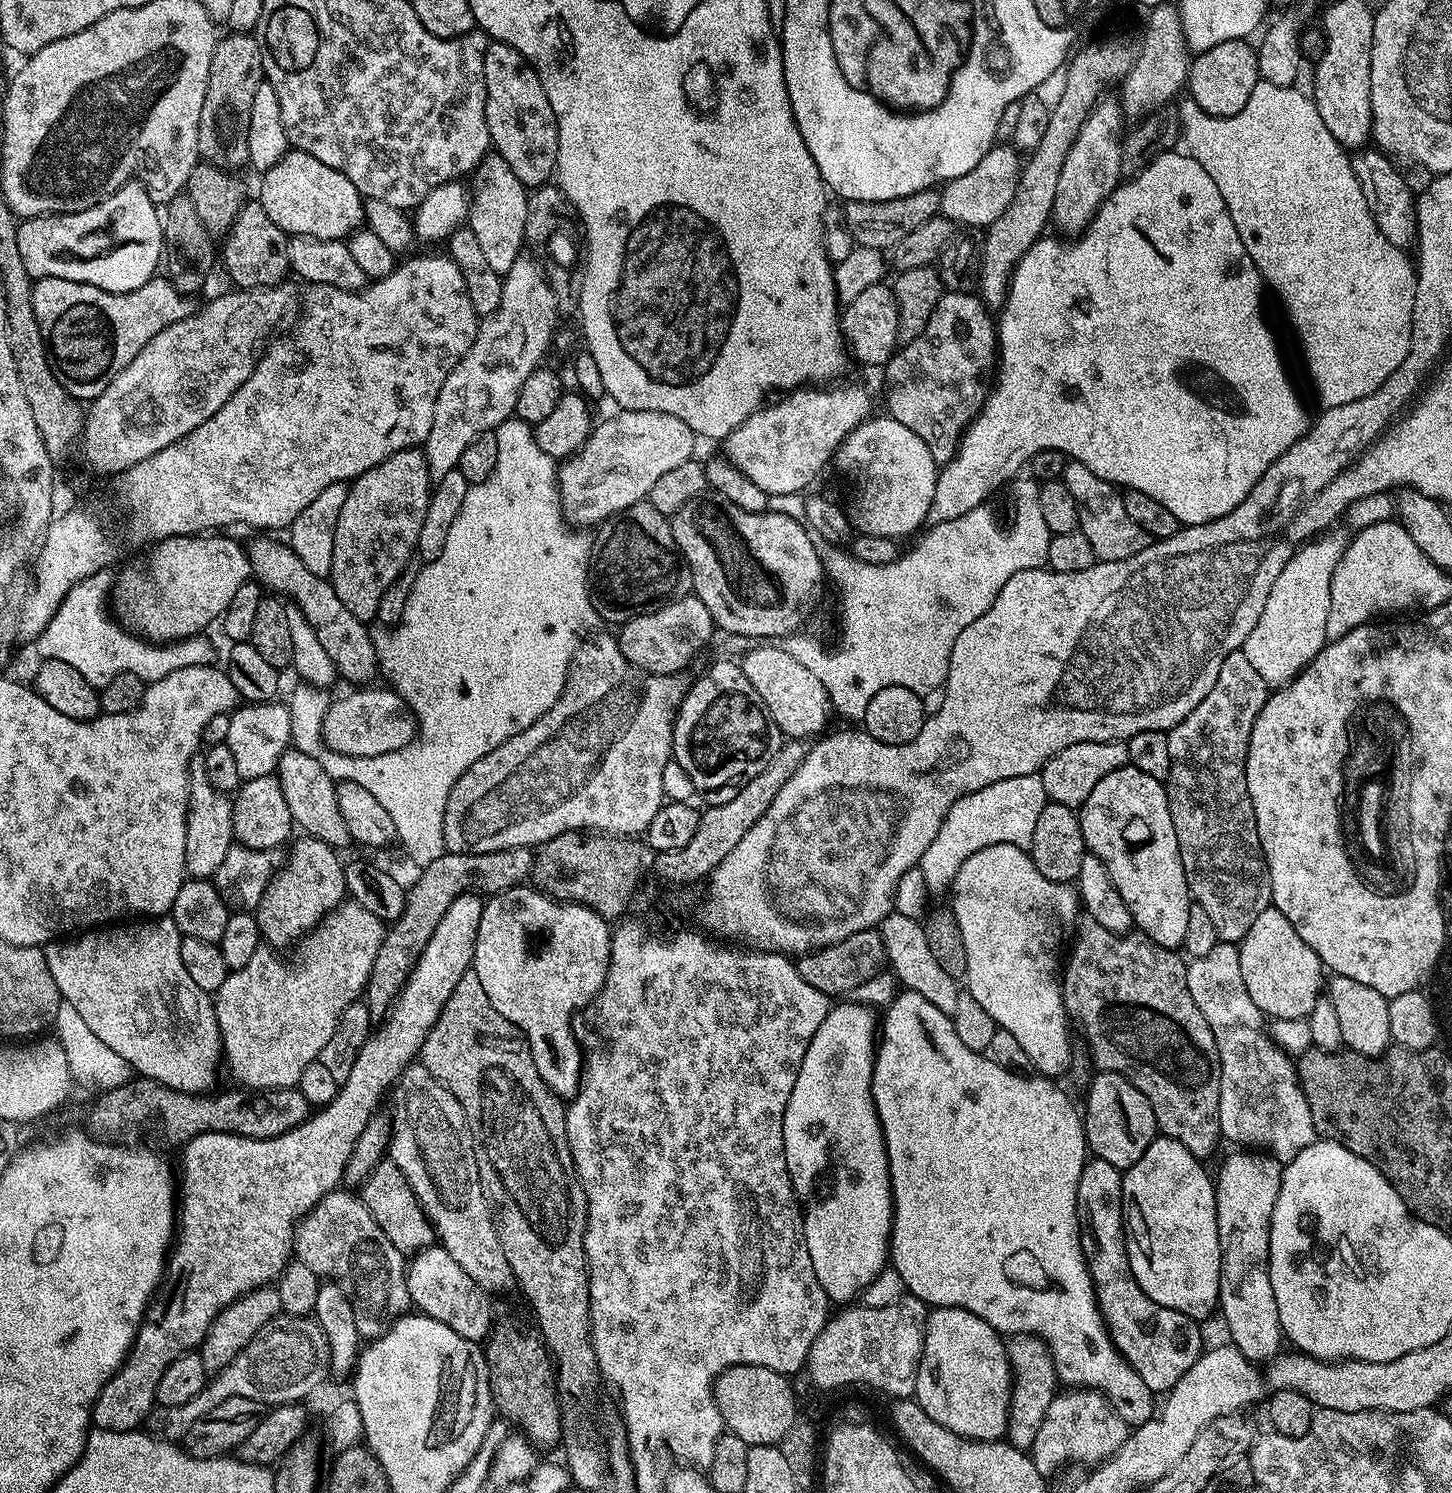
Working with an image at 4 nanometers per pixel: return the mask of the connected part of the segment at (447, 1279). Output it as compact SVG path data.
M433 1246L415 1253L407 1270L410 1298L423 1315L450 1326L450 1330L454 1330L454 1334L462 1334L462 1338L487 1341L494 1319L492 1304L488 1301L491 1300L489 1293L476 1285L474 1278L470 1278L470 1274L466 1274L466 1270L462 1270L454 1258L450 1258L443 1246Z

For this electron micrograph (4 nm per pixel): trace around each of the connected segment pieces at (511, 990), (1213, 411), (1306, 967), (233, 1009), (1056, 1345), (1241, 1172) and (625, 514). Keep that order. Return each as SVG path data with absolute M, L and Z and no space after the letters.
M517 886L487 897L471 971L478 974L478 982L482 982L486 998L490 998L490 1006L520 1029L534 1054L534 1066L538 1066L542 1082L558 1097L571 1098L580 1090L586 1060L583 1055L580 1057L580 1044L572 1033L572 1015L599 997L608 976L611 953L609 921L585 904L561 902L532 886Z
M1180 150L1163 152L1161 156L1154 158L1154 162L1147 164L1139 174L1117 184L1115 190L1106 198L1106 202L1102 202L1102 206L1094 214L1094 218L1088 223L1088 227L1084 229L1082 235L1069 240L1072 241L1067 244L1064 240L1055 240L1050 234L1042 235L1030 246L1030 250L1026 250L1026 254L1022 254L1018 266L1012 271L1012 283L1008 285L1008 298L998 312L998 367L994 373L994 383L991 385L983 406L980 407L979 414L973 418L961 436L960 446L956 450L956 459L943 465L943 468L954 470L954 472L972 472L972 505L978 508L987 501L984 500L987 496L994 495L1003 486L1004 480L1010 479L1009 481L1011 481L1017 475L1015 472L1023 464L1025 467L1031 461L1033 454L1042 450L1059 450L1068 460L1077 460L1082 462L1082 466L1090 466L1090 470L1094 470L1094 474L1098 478L1108 480L1124 490L1133 488L1142 494L1150 494L1150 498L1154 498L1154 502L1158 502L1166 510L1170 510L1170 514L1174 514L1174 518L1178 518L1181 525L1205 524L1222 518L1227 512L1234 510L1234 506L1238 506L1247 498L1250 490L1258 482L1258 478L1262 478L1262 474L1266 474L1266 470L1271 464L1279 456L1286 454L1290 446L1294 446L1294 442L1302 439L1310 427L1310 416L1308 420L1308 412L1304 409L1304 404L1300 401L1300 396L1296 393L1296 388L1292 385L1287 370L1284 369L1284 356L1280 353L1280 344L1276 341L1271 326L1264 321L1264 312L1260 309L1264 304L1264 292L1266 293L1264 279L1261 278L1254 262L1246 254L1246 250L1242 246L1242 238L1238 238L1238 230L1234 230L1234 218L1230 218L1230 210L1226 210L1226 202L1222 202L1222 193L1219 192L1218 186L1214 186L1210 174L1206 174L1206 170L1202 170L1202 166L1198 166L1198 162L1193 156Z
M1269 906L1254 918L1250 930L1246 930L1244 937L1238 941L1240 949L1240 965L1242 966L1242 982L1246 982L1246 994L1254 998L1254 1006L1262 1010L1265 1017L1272 1020L1303 1020L1314 1010L1314 1002L1322 999L1322 993L1326 988L1326 969L1324 963L1298 938L1298 930L1290 926L1286 914L1282 914L1277 908Z
M345 902L334 912L328 913L319 925L312 929L307 936L303 937L295 945L296 953L292 956L292 968L283 960L279 951L271 947L260 946L253 947L250 954L250 962L246 966L229 971L226 982L222 982L220 989L214 994L214 1003L216 1005L216 1017L218 1018L218 1030L222 1041L222 1056L225 1061L232 1063L232 1076L237 1080L237 1085L243 1086L248 1090L271 1090L273 1088L295 1088L300 1083L302 1074L306 1066L317 1063L321 1059L324 1048L335 1038L336 1028L339 1026L343 1012L351 1005L357 1003L365 995L365 988L368 985L368 979L371 971L374 970L374 962L378 957L379 948L383 944L386 933L385 921L379 920L370 910L366 910L361 904L355 902Z
M901 991L901 996L896 996L892 1000L892 1005L888 1008L888 1013L882 1016L882 1023L878 1028L878 1043L876 1046L876 1065L872 1071L872 1097L874 1098L874 1106L876 1113L880 1119L880 1124L884 1128L884 1141L886 1142L886 1154L888 1155L888 1169L890 1170L890 1182L892 1183L892 1239L890 1241L890 1264L896 1269L896 1273L902 1278L907 1295L916 1296L925 1306L932 1308L965 1308L970 1310L970 1314L978 1314L978 1318L982 1318L982 1322L986 1322L995 1332L1007 1334L1008 1336L1038 1336L1048 1349L1052 1352L1052 1360L1056 1364L1056 1379L1061 1385L1071 1386L1072 1388L1091 1388L1094 1392L1101 1392L1108 1403L1116 1409L1116 1412L1123 1420L1128 1421L1129 1425L1139 1426L1153 1419L1152 1400L1154 1393L1150 1390L1150 1386L1146 1386L1146 1382L1142 1382L1142 1378L1138 1378L1135 1370L1124 1360L1124 1355L1117 1352L1112 1339L1108 1333L1108 1328L1104 1324L1104 1315L1100 1313L1100 1307L1096 1305L1096 1288L1092 1284L1092 1275L1088 1272L1088 1263L1084 1257L1084 1242L1082 1239L1082 1221L1079 1212L1076 1210L1076 1199L1078 1198L1078 1178L1082 1174L1086 1163L1086 1157L1089 1155L1088 1143L1084 1137L1084 1122L1081 1113L1072 1104L1068 1104L1068 1096L1059 1088L1055 1079L1042 1076L1039 1074L1021 1074L1019 1071L1003 1068L998 1066L998 1062L994 1062L992 1057L982 1053L970 1050L970 1046L966 1046L966 1042L962 1042L962 1038L958 1038L958 1030L954 1030L952 1018L949 1013L938 1010L938 1006L934 1006L934 1002L926 1002L926 998L922 998L922 994L917 992Z
M1236 1150L1224 1160L1216 1186L1216 1217L1220 1239L1220 1298L1219 1311L1224 1311L1231 1343L1248 1360L1267 1361L1281 1351L1282 1333L1278 1322L1278 1302L1274 1302L1274 1286L1270 1286L1268 1255L1270 1254L1270 1218L1274 1202L1278 1202L1282 1164L1271 1154L1260 1150Z
M641 502L609 516L595 532L590 591L601 621L609 620L616 626L692 592L692 571L674 538L671 519L658 514L652 504Z

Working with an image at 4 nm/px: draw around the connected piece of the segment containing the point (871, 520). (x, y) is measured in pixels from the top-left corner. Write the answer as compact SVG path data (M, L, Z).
M887 414L864 420L842 441L834 464L852 483L852 505L847 505L846 511L857 533L901 538L927 521L938 465L926 442L902 422Z

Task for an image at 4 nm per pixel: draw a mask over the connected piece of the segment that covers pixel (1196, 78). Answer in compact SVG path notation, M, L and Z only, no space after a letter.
M1247 39L1221 42L1205 52L1191 57L1186 77L1186 92L1190 99L1211 116L1233 116L1246 106L1254 86L1259 84L1260 71L1256 48Z

